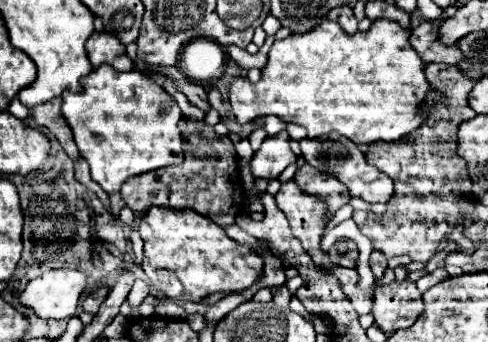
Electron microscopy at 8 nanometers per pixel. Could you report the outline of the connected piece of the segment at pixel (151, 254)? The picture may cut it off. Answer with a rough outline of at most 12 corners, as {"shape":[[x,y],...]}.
{"shape":[[148,209],[146,281],[174,301],[248,289],[250,245],[192,209]]}

